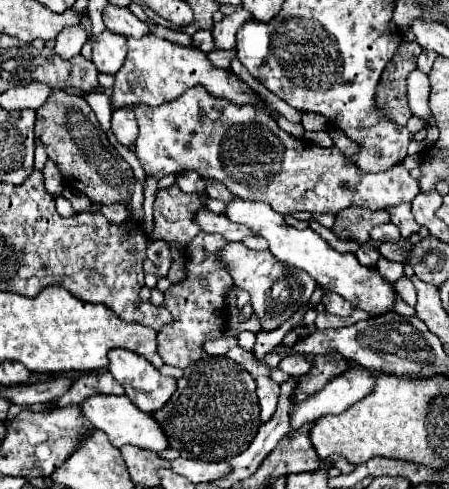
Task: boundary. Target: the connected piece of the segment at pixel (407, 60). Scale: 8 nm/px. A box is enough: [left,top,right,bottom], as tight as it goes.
[377,43,423,125]

